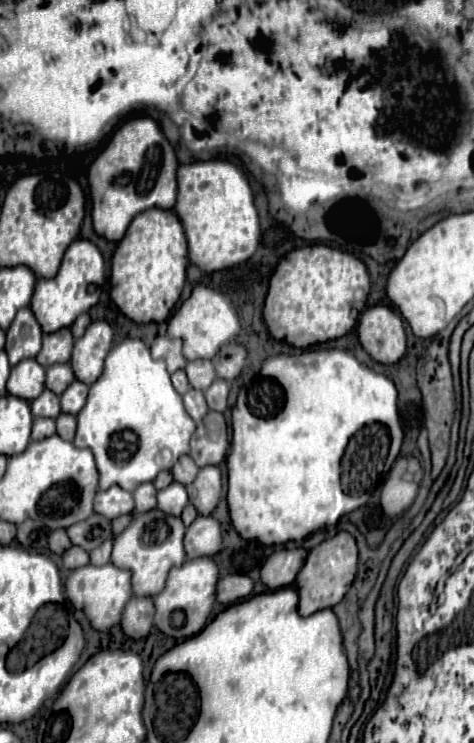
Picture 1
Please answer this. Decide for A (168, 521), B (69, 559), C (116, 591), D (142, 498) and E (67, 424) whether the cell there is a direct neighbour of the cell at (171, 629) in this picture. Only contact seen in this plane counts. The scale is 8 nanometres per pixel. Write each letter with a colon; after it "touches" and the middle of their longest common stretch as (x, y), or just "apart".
A: touches (167, 575)
B: apart
C: apart
D: apart
E: apart

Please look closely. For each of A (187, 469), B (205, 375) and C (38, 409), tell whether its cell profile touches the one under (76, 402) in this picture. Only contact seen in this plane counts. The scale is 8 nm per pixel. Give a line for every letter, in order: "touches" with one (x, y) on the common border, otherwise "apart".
A: apart
B: apart
C: touches (59, 404)

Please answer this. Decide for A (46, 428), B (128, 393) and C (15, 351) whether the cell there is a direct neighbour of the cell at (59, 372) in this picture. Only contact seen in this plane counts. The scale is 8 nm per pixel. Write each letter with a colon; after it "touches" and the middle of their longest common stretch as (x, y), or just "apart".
A: apart
B: apart
C: apart

